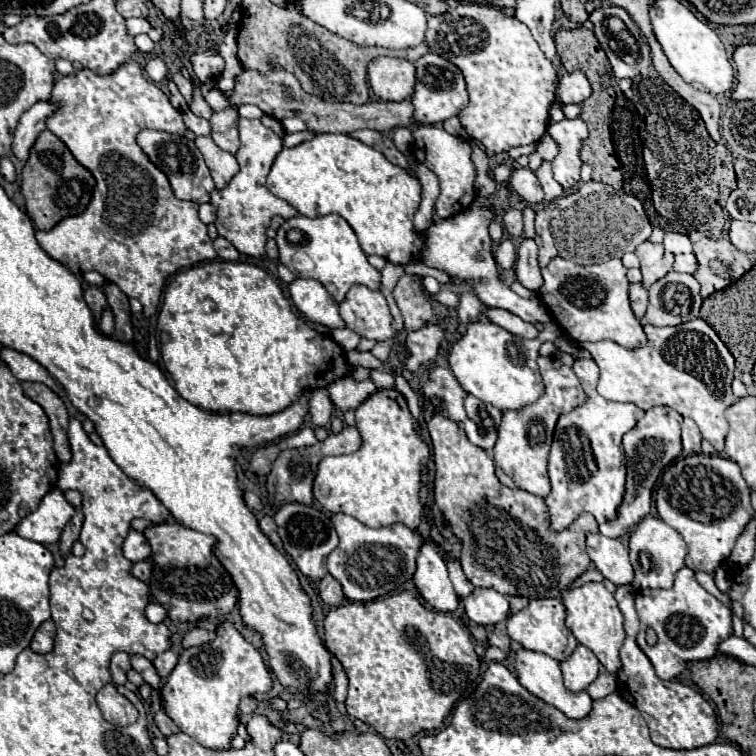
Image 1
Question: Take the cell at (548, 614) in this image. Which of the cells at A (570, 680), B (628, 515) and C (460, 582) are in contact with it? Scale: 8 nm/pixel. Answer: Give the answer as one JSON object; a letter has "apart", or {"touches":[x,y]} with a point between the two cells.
{"A":{"touches":[570,653]},"B":"apart","C":"apart"}

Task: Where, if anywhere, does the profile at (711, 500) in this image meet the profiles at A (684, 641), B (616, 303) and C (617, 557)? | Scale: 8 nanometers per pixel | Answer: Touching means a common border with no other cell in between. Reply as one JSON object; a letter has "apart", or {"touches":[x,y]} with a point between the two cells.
{"A":{"touches":[689,568]},"B":"apart","C":"apart"}

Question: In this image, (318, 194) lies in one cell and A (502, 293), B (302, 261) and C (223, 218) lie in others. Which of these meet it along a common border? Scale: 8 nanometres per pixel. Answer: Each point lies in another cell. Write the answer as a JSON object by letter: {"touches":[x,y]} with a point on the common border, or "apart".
{"A":{"touches":[424,245]},"B":{"touches":[345,221]},"C":{"touches":[271,191]}}

